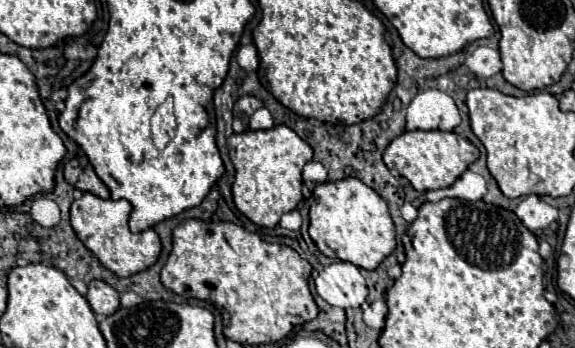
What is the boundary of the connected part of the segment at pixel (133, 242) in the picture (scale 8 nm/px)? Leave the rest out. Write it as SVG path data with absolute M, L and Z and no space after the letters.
M84 192L82 198L72 202L70 216L72 216L72 228L78 234L78 238L84 242L88 250L92 250L102 266L112 270L116 276L134 276L146 268L150 268L162 250L160 236L154 230L144 230L138 234L132 234L128 228L132 206L128 200L102 200L96 194Z

